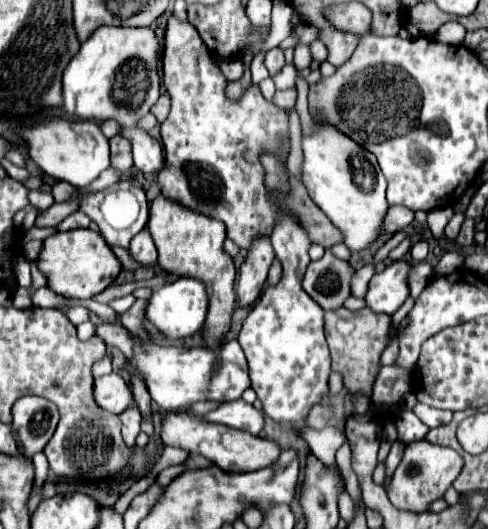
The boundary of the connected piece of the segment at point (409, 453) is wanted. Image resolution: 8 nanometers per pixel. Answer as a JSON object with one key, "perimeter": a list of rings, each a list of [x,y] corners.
{"perimeter":[[[425,440],[411,442],[405,448],[405,456],[399,464],[399,468],[393,474],[391,484],[387,486],[387,498],[391,504],[399,510],[407,512],[427,512],[431,502],[441,498],[452,483],[455,481],[459,472],[463,468],[463,458],[445,446],[429,444]]]}

